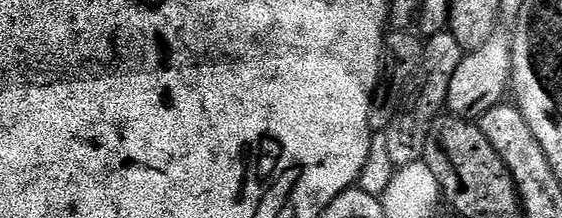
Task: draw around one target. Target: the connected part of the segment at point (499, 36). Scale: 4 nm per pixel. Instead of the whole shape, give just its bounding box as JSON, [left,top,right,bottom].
[445,29,512,120]

